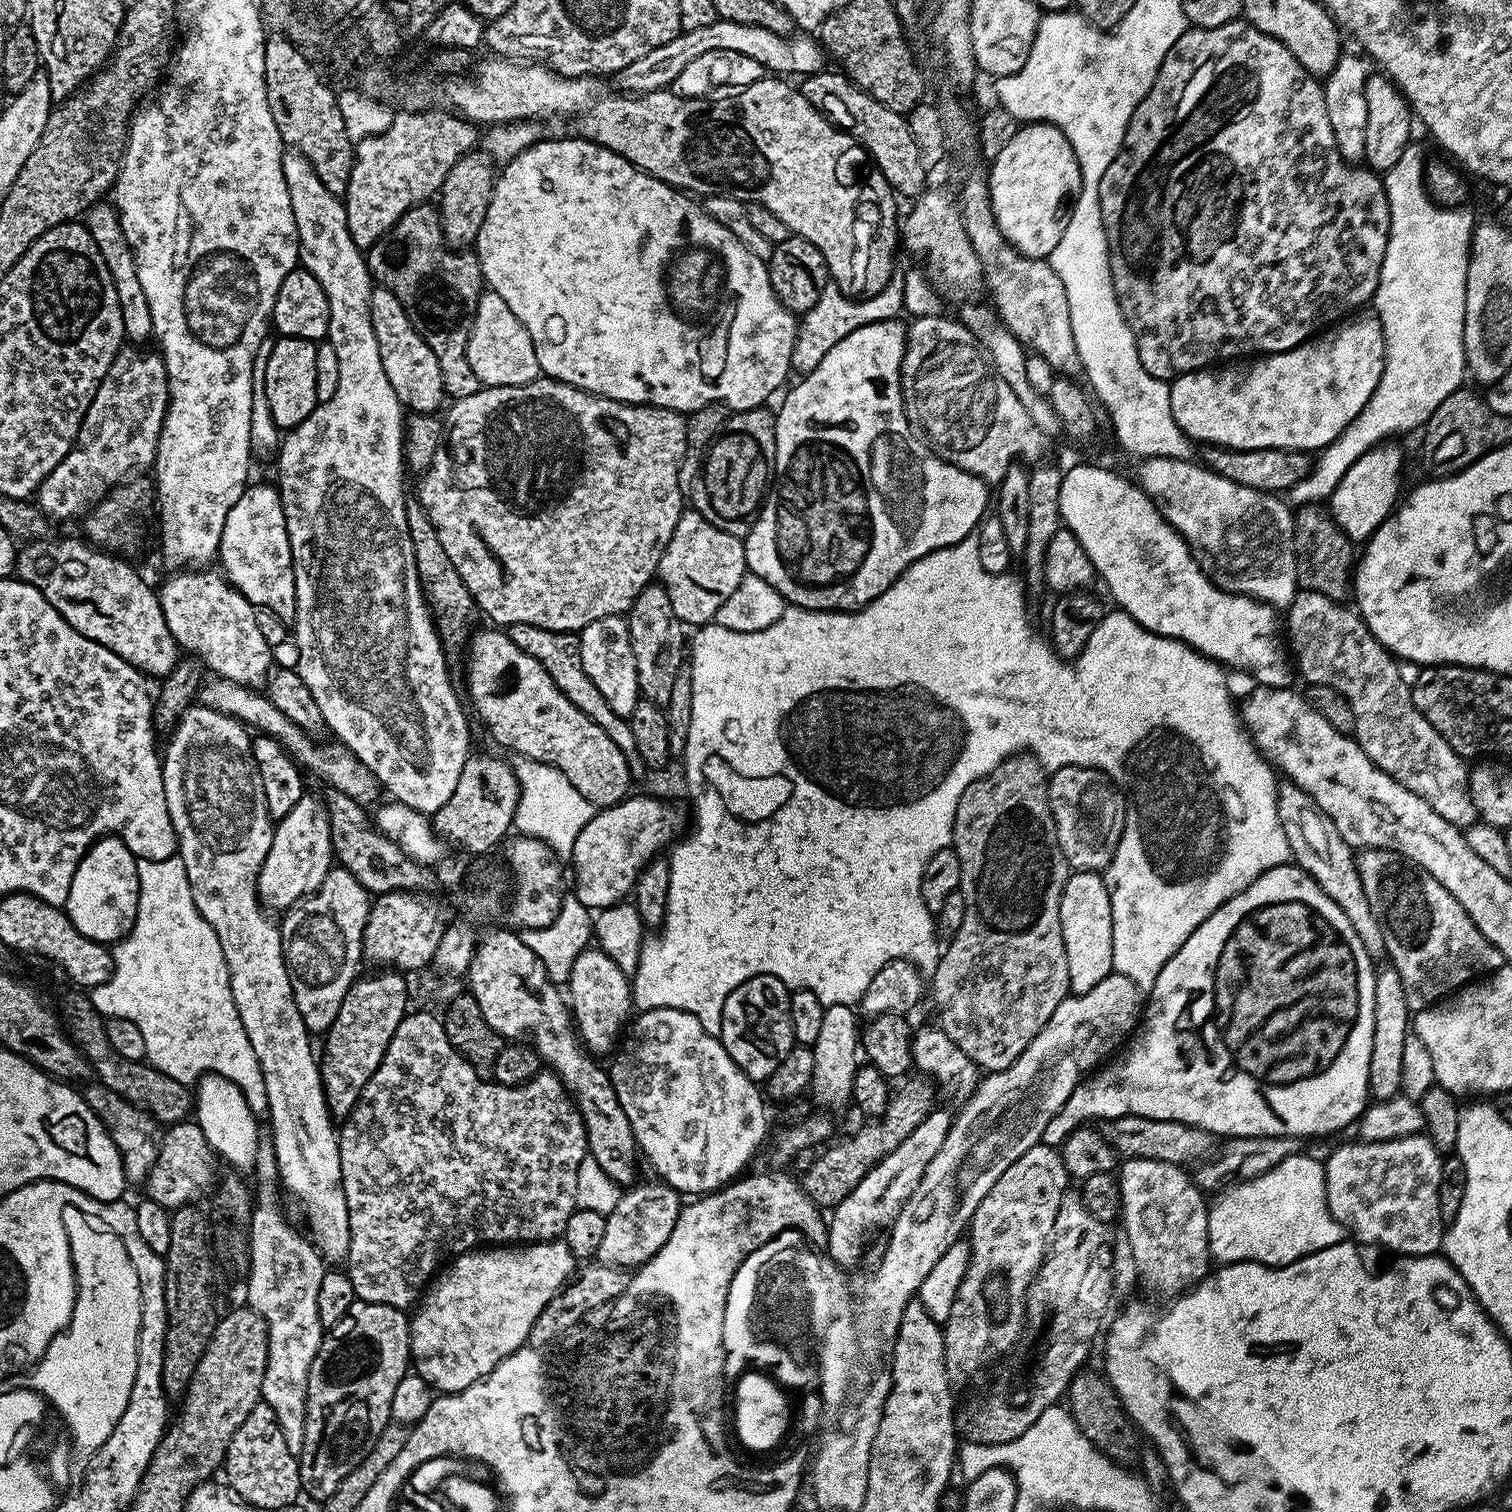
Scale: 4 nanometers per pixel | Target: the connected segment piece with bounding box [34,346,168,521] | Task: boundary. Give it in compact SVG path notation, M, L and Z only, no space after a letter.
M124 346L116 353L110 370L102 378L102 382L98 386L94 398L90 402L90 406L84 412L82 426L76 435L76 443L73 444L72 449L66 454L66 458L62 462L58 462L58 466L54 466L52 473L40 483L39 489L34 496L35 503L38 505L40 511L53 521L72 520L75 516L77 516L77 518L83 517L85 514L91 512L93 507L99 504L100 501L112 491L115 485L125 483L133 474L143 473L140 472L143 468L151 469L153 465L155 465L156 447L158 446L160 435L162 434L162 426L164 425L164 419L166 418L166 410L168 409L168 371L164 365L163 355L157 354L155 351L153 351L154 353L144 351L148 350L141 350L136 346Z

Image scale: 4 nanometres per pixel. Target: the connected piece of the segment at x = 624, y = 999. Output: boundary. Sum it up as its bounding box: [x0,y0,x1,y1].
[566,948,632,1055]

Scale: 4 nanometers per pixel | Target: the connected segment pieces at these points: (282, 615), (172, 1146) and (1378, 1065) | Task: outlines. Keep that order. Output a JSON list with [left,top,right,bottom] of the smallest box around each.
[[218,484,296,621],[142,1118,218,1210],[1368,967,1410,1101]]

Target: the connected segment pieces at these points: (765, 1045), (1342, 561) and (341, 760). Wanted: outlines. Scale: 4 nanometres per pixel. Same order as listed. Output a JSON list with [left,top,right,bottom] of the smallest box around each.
[[718,976,794,1082],[1294,503,1356,601],[198,676,382,806]]

